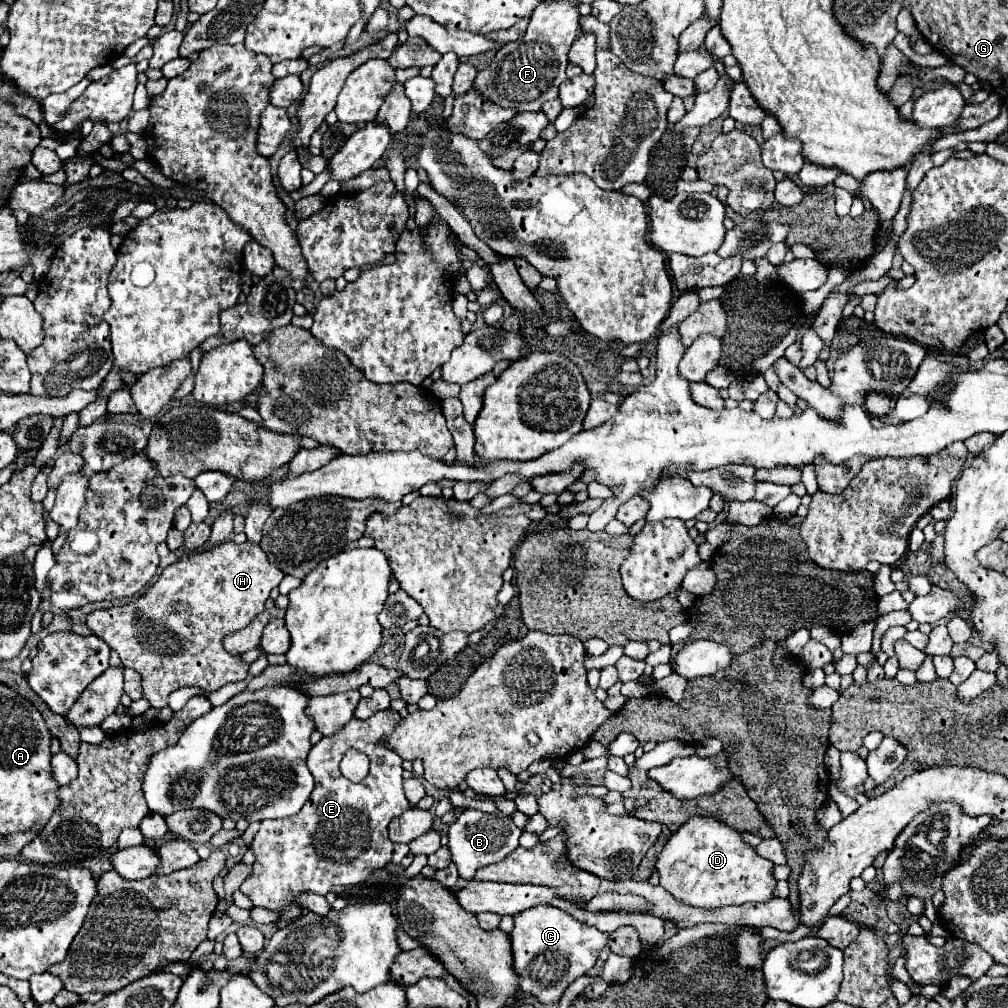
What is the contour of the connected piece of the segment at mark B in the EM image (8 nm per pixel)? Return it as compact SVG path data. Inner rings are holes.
M463 810L463 814L449 826L449 850L455 866L459 868L459 876L465 880L471 880L475 870L493 864L497 860L503 860L509 852L513 852L519 846L521 830L513 824L513 820L501 812L487 814L479 810Z

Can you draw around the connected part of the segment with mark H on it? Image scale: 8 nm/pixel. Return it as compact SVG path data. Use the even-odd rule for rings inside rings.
M227 540L213 550L201 552L201 556L181 558L175 564L167 566L159 580L145 590L143 596L129 604L121 604L107 610L95 610L87 616L87 626L101 640L109 644L109 648L117 650L125 668L135 668L143 676L143 698L151 702L153 708L167 706L167 698L171 692L183 686L195 686L203 692L215 692L227 682L245 680L249 674L249 666L239 660L239 656L231 656L223 648L223 636L245 628L259 612L265 610L265 600L269 592L279 586L283 580L283 572L269 564L265 552L251 544L235 544Z

